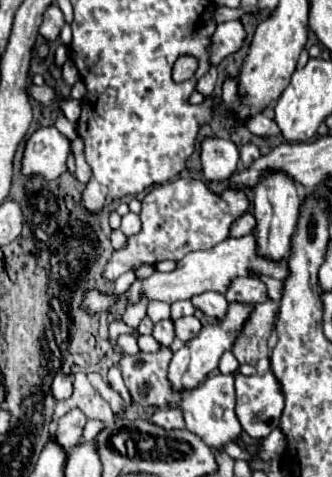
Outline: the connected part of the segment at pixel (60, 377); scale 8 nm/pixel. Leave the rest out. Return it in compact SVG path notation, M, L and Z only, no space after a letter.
M58 373L52 381L52 395L54 395L56 401L68 399L72 395L72 377L64 375L64 373Z

